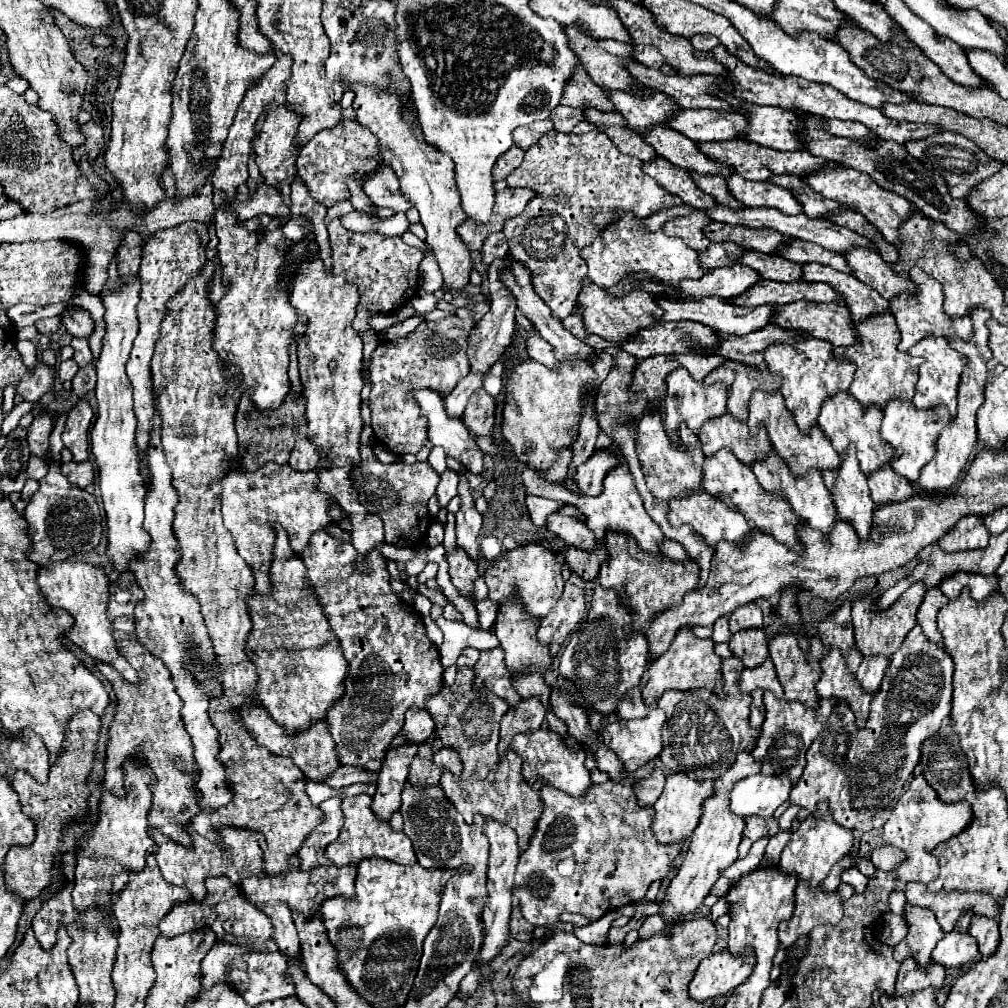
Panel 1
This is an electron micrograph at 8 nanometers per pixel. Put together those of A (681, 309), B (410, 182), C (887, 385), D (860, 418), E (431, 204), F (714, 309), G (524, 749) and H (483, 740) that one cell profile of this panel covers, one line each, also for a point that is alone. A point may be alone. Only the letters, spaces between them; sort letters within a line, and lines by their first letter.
A F
B E
C
D
G
H

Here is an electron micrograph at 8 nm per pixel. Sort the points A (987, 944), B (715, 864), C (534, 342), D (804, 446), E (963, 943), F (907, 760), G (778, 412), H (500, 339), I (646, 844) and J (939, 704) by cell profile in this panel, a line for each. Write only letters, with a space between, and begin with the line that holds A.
A
B
C
D G
E
F J
H
I

